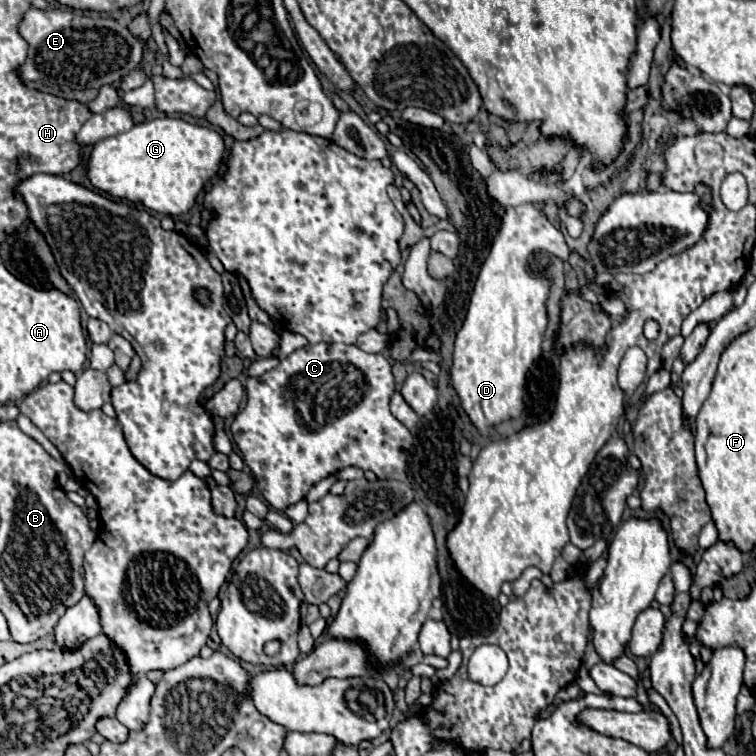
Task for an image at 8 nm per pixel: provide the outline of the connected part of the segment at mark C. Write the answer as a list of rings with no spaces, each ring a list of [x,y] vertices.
[[[320,342],[304,346],[262,376],[248,378],[248,400],[232,422],[232,438],[266,502],[276,510],[284,510],[304,500],[308,490],[322,478],[346,466],[372,470],[378,480],[406,480],[406,458],[412,446],[412,434],[390,412],[392,392],[394,376],[390,362],[382,354],[366,354],[358,346],[346,344]]]

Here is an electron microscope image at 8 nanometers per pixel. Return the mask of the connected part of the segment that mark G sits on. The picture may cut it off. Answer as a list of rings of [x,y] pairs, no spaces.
[[[158,118],[142,124],[134,124],[128,132],[116,134],[110,138],[104,138],[94,144],[88,164],[86,164],[86,176],[92,182],[94,188],[108,192],[112,198],[128,200],[132,204],[144,206],[146,210],[178,216],[192,208],[198,192],[204,188],[204,184],[218,172],[220,160],[224,154],[224,142],[222,136],[206,126],[188,124],[182,118]]]

